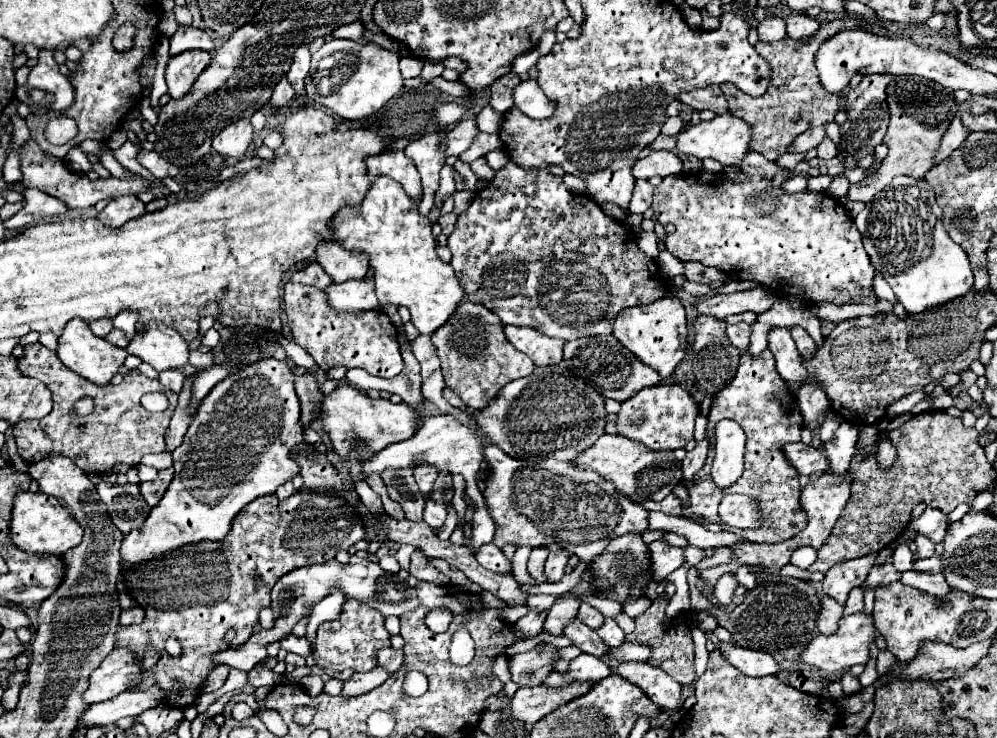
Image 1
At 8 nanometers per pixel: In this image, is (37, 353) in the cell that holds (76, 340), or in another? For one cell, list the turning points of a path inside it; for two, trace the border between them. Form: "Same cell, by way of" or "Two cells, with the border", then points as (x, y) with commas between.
Two cells, with the border (56, 352), (61, 362), (70, 371), (82, 376), (82, 379), (87, 379), (90, 383), (97, 386), (110, 385)

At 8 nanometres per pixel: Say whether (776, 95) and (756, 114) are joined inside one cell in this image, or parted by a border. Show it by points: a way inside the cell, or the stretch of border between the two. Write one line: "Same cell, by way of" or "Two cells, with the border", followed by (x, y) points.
Same cell, by way of (767, 102), (753, 107)

